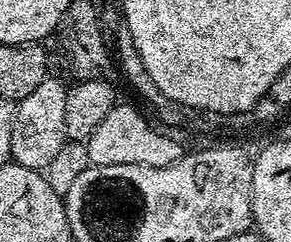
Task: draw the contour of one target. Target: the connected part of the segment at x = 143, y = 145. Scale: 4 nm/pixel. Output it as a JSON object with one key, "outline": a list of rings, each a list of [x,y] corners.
{"outline":[[[117,103],[101,119],[97,131],[89,135],[85,142],[87,161],[92,165],[116,165],[117,163],[133,163],[141,167],[169,167],[178,157],[183,156],[185,149],[181,147],[162,128],[154,129],[131,105]]]}

